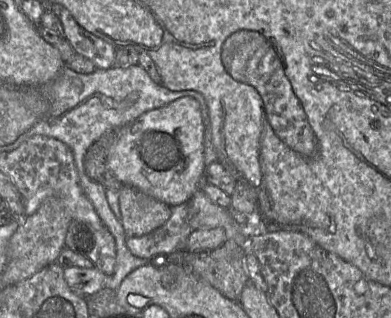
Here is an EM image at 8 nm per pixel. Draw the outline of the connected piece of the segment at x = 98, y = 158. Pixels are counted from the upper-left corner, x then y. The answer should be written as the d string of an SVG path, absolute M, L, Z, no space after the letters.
M110 129L96 140L87 150L83 159L86 175L103 185L105 189L120 191L124 184L107 168L107 155L111 146L117 141L120 129Z

